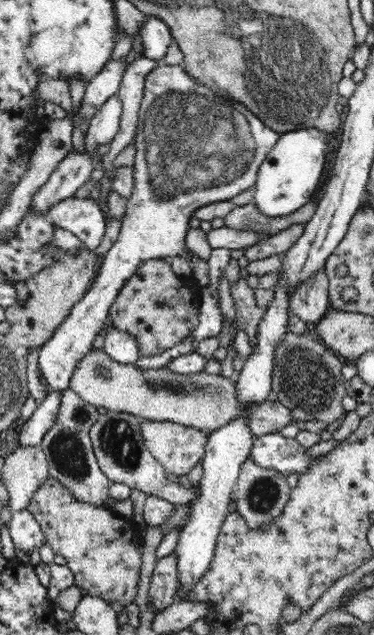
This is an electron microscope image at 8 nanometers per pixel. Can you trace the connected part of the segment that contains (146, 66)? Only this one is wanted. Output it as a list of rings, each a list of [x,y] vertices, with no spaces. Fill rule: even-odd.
[[[139,57],[137,61],[127,65],[121,89],[117,91],[123,103],[121,127],[119,127],[117,137],[111,143],[111,151],[105,157],[117,159],[129,145],[135,145],[137,127],[139,127],[139,111],[141,111],[141,103],[145,97],[145,77],[159,65],[163,63],[155,59],[147,59],[147,57]]]

